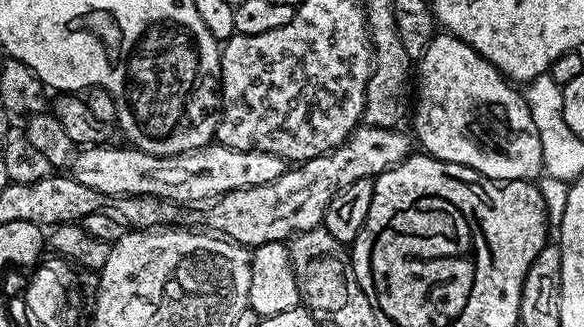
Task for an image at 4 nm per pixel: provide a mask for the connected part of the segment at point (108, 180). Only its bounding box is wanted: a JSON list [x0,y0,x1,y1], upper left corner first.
[70,144,289,208]

